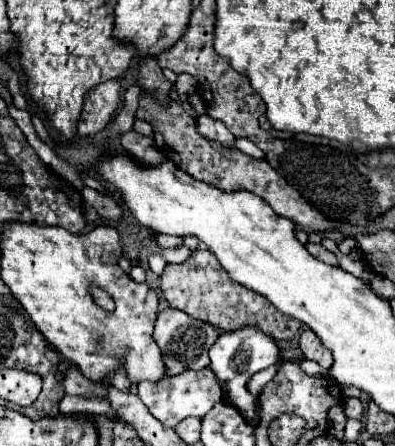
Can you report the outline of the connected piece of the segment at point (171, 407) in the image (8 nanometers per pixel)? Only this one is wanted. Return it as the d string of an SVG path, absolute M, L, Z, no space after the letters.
M211 369L203 371L183 371L177 377L161 379L159 383L139 383L139 399L147 405L153 417L157 417L163 425L175 427L185 417L203 417L215 403L223 399L219 379L215 379L215 373Z

